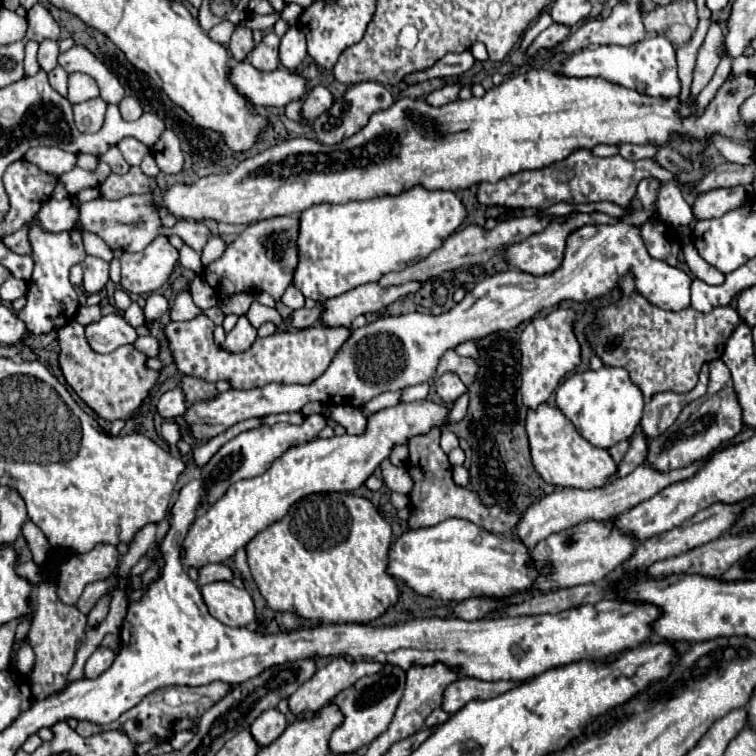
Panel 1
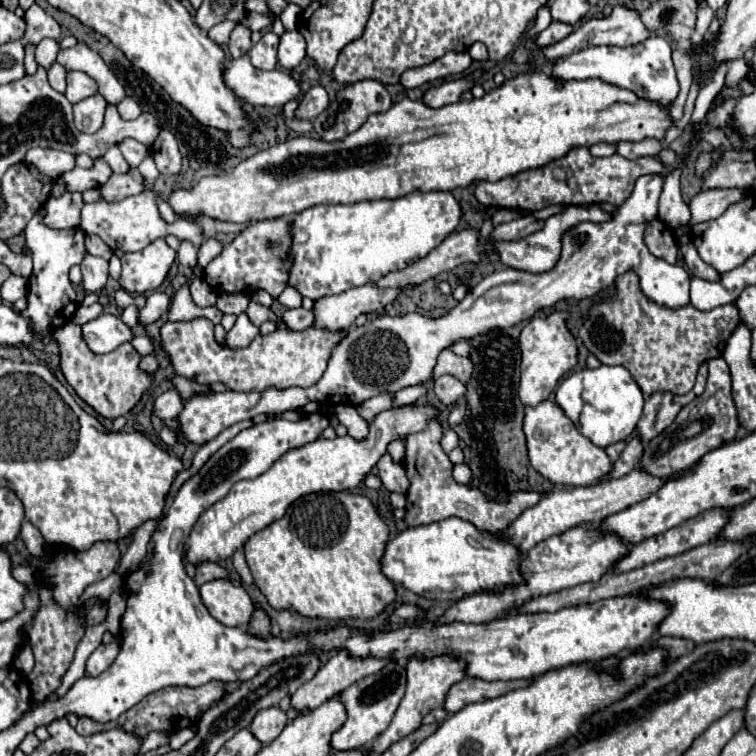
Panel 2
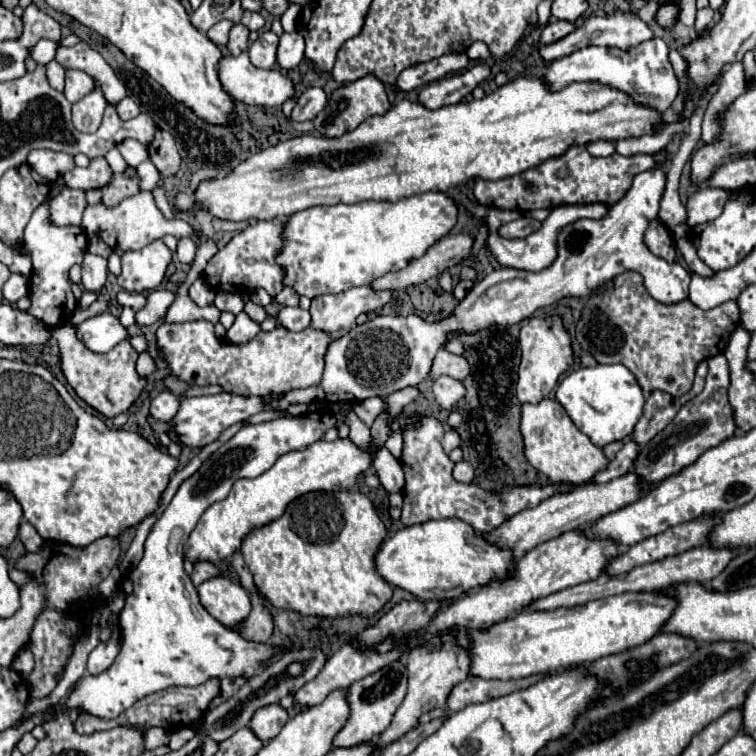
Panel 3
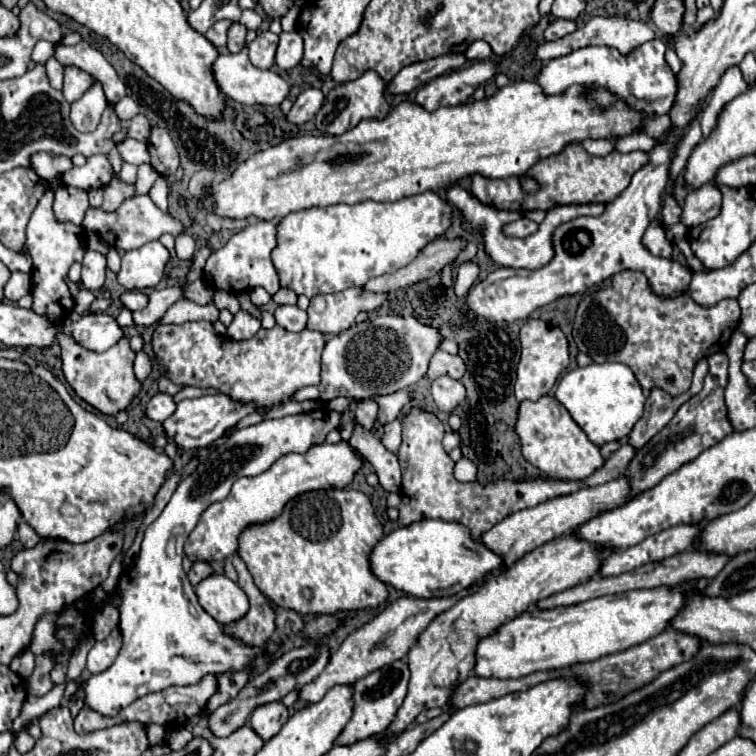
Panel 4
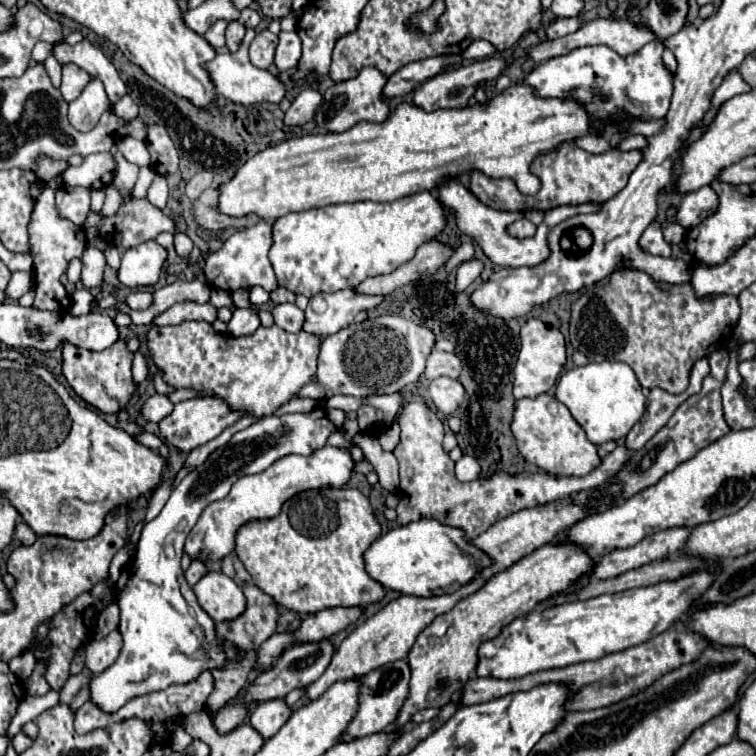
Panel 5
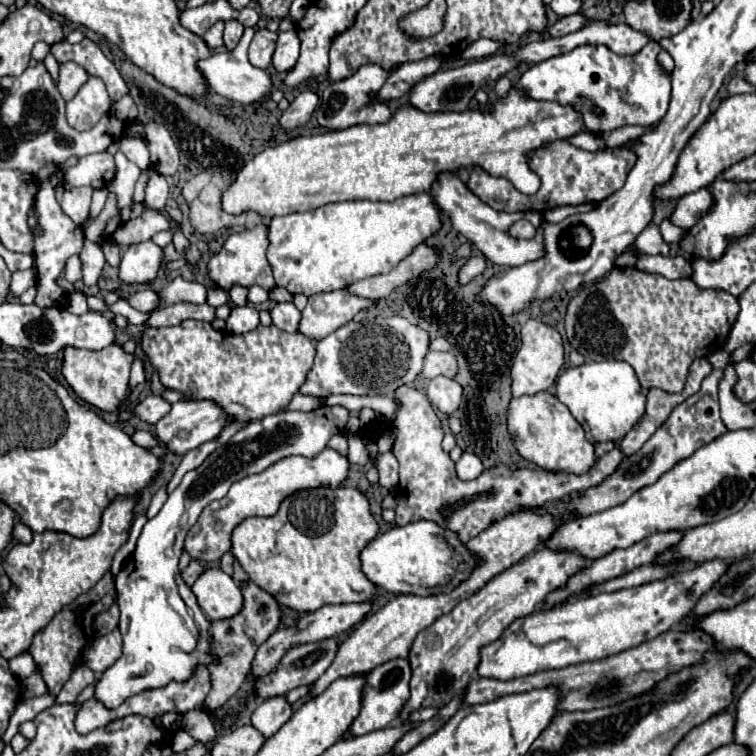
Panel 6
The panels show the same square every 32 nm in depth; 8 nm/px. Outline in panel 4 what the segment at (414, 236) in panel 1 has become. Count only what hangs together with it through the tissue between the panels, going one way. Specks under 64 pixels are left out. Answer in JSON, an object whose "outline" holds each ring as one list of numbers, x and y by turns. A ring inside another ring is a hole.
{"outline":[[422,192,396,202,366,200,358,204,308,208,280,220,272,262,282,288,290,288,308,298,340,292,406,266,428,242,448,230,450,220,450,204,436,192]]}

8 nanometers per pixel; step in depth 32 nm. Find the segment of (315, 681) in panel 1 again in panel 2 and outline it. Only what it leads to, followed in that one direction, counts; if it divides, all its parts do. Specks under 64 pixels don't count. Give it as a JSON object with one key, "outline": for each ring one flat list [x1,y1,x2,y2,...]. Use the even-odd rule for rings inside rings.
{"outline":[[336,652,320,670,318,674,300,686,292,694,292,708,304,712,314,710,324,704,330,696,342,692,350,684,362,680,364,676,376,674,382,670,390,660,376,660,376,656,348,656,348,652]]}

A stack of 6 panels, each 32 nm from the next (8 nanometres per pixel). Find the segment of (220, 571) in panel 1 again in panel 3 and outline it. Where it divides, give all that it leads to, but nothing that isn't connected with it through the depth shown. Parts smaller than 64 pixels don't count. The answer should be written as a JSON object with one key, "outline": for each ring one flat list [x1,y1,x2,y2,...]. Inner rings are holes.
{"outline":[[196,562,194,564,194,572,190,574,190,578,192,578,192,584,194,586,198,586,198,584,202,584,204,580,208,580,208,578,212,578,212,576,218,576,220,572,218,572,218,568,214,566,214,564,210,564,210,562]]}

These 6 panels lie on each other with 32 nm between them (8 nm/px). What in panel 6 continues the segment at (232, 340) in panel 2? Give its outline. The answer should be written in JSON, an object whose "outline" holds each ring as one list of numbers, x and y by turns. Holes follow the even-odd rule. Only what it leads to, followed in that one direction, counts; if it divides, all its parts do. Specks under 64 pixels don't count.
{"outline":[[248,304,248,306,234,306,228,320,226,320,226,330,234,334,244,334,250,332,258,326,258,310]]}

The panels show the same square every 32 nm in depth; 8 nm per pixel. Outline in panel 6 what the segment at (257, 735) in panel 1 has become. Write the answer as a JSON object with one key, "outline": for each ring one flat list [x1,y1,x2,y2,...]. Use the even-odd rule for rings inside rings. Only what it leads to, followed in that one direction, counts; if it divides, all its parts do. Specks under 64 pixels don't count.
{"outline":[[274,696,268,700,262,700,258,708,252,712,252,726,260,730,266,738,274,736,284,722,288,722,292,716,292,706,288,704,286,696]]}

